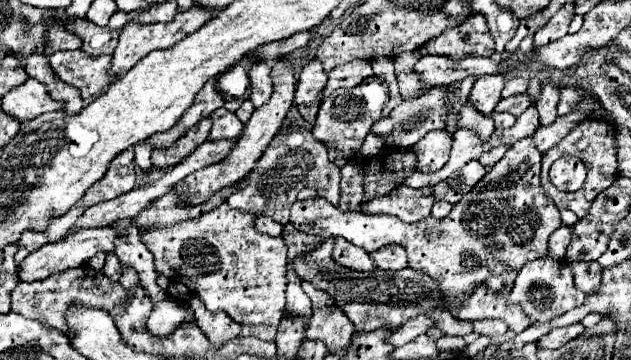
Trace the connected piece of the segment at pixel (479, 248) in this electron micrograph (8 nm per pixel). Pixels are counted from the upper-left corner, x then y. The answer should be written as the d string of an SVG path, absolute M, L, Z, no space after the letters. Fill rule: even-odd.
M520 139L520 143L512 145L506 151L506 155L480 179L480 183L476 183L472 191L462 195L462 199L452 207L450 215L444 219L426 217L418 223L402 223L400 219L388 215L360 215L360 211L340 211L324 197L314 197L296 201L292 205L290 223L298 231L320 235L324 239L330 235L344 237L350 243L364 247L368 253L388 243L400 243L408 253L410 268L430 275L436 281L436 287L442 291L444 305L454 311L462 307L470 297L472 289L484 283L490 275L518 271L534 259L548 257L548 237L562 225L562 219L558 207L552 203L552 199L544 195L544 189L540 187L540 159L542 153L536 151L536 147L532 147L532 139Z

